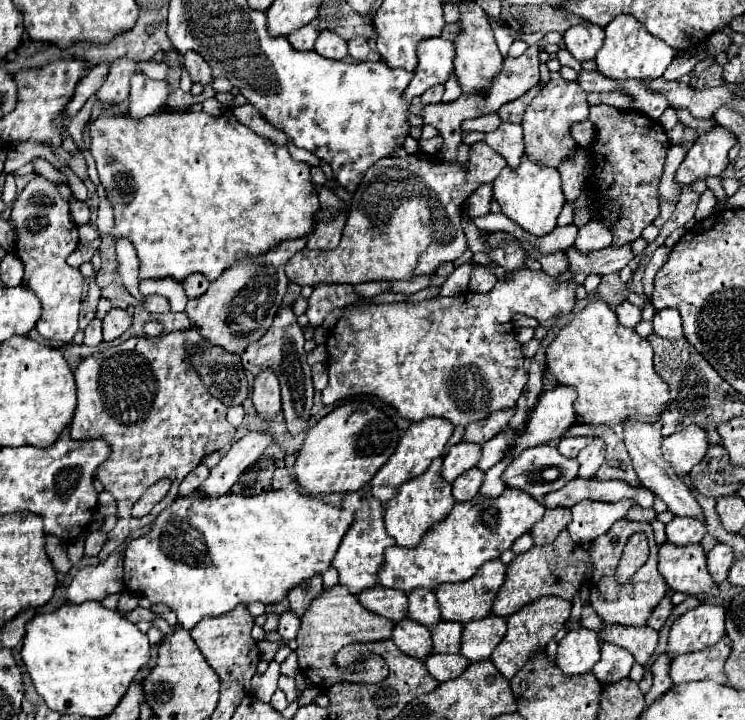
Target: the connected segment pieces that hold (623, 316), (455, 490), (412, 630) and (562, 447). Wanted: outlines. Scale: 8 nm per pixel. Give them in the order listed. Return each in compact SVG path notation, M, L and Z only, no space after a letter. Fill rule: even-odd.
M622 301L616 307L616 315L618 315L618 321L624 327L632 327L632 329L642 321L642 309L636 307L636 305L632 305L630 301Z
M478 467L462 473L452 483L452 495L454 495L454 499L456 501L470 501L478 493L482 481L484 481L484 471L480 471Z
M402 619L394 625L392 637L394 645L414 657L414 659L426 659L426 655L432 653L432 641L430 641L430 629L412 621L412 619Z
M562 437L562 441L558 443L558 451L566 457L578 457L580 449L588 445L588 437Z

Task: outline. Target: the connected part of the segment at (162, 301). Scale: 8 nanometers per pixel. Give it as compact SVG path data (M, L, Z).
M160 295L144 297L144 303L142 303L142 307L144 307L148 313L168 313L168 311L170 311L168 299L166 299L166 297L160 297Z

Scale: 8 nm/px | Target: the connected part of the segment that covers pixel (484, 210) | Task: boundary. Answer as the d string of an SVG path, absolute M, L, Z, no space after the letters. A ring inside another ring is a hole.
M482 185L482 189L476 189L466 201L466 215L470 219L488 215L490 213L490 205L492 205L492 197L494 197L492 185Z

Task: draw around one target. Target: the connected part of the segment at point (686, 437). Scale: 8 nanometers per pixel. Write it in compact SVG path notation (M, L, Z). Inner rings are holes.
M690 425L662 441L662 455L674 467L674 471L684 477L694 465L702 461L708 449L706 431L698 425Z

